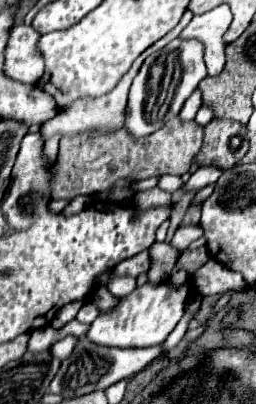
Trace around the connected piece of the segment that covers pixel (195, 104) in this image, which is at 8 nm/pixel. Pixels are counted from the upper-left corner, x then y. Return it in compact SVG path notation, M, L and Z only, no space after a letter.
M196 88L196 90L190 94L190 98L186 100L186 104L184 104L182 112L180 112L180 118L182 118L182 120L192 120L192 118L196 116L196 112L198 112L200 106L202 106L202 94L200 94L200 90Z

